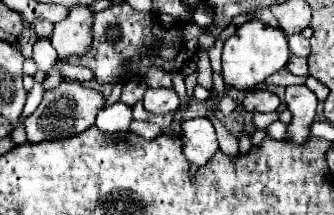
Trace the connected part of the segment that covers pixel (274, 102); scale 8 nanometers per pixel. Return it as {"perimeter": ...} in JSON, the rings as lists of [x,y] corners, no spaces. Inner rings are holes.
{"perimeter":[[[252,90],[242,100],[242,108],[248,112],[276,112],[280,106],[280,100],[276,94],[268,90]]]}

